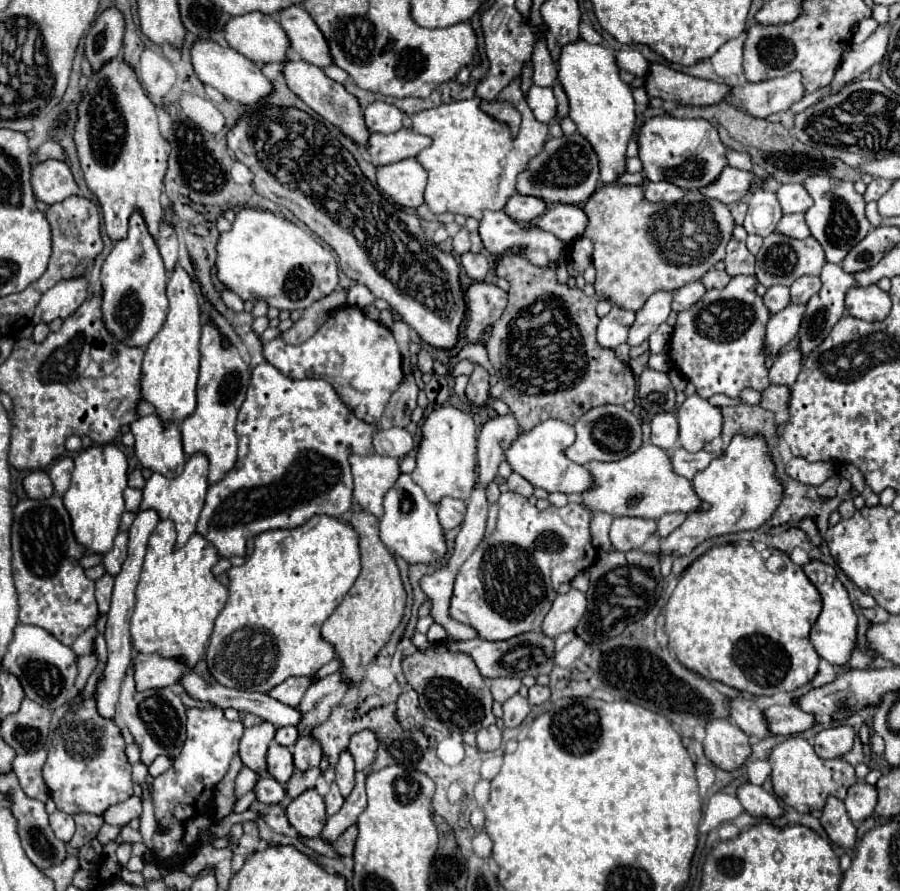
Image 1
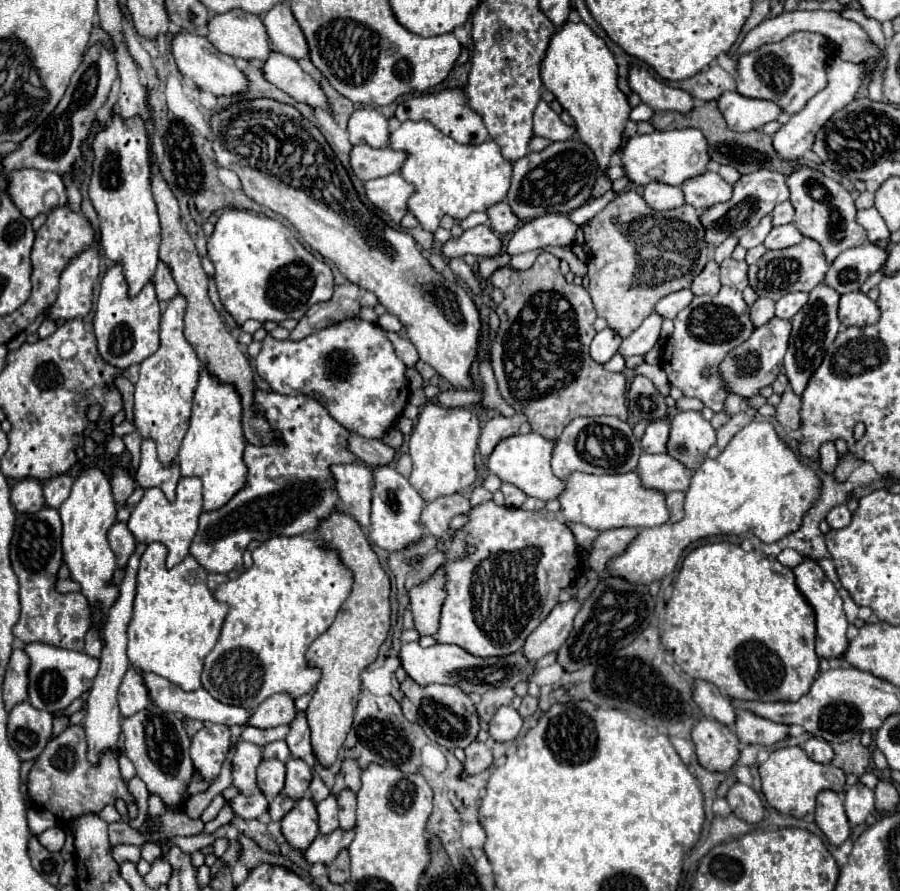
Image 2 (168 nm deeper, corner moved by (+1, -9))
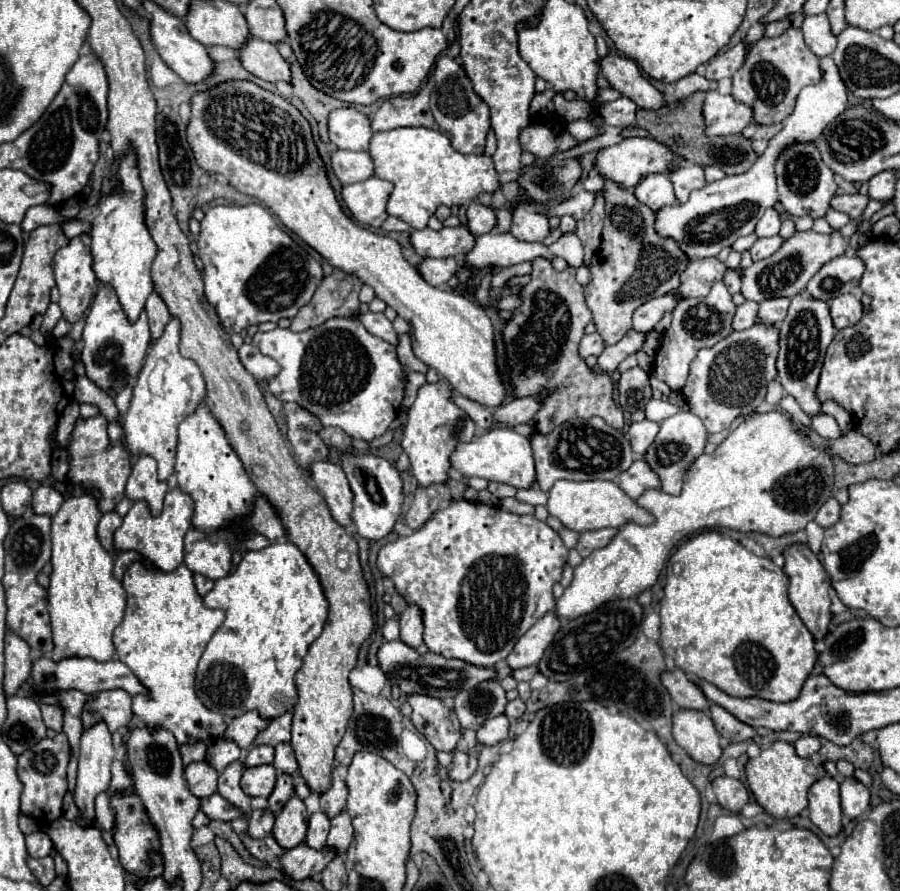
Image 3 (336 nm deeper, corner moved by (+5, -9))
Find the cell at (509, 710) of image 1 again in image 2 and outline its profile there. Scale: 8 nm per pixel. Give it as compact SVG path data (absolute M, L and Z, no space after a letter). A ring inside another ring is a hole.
M506 706L494 714L488 732L496 742L508 742L518 736L520 728L522 728L522 716L518 716L518 712L512 706Z

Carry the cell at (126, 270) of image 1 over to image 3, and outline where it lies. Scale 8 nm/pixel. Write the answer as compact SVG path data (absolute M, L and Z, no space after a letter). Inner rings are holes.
M100 286L92 308L86 316L84 332L84 350L82 350L82 364L86 368L88 380L92 380L104 392L120 392L130 380L134 380L144 364L146 350L150 346L150 330L146 312L138 318L138 322L128 322L126 314L122 312L116 292L110 286Z

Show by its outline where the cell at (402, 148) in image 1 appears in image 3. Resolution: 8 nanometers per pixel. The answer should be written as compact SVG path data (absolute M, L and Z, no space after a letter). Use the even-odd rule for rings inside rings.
M336 150L332 154L332 170L336 178L346 186L354 182L362 182L374 174L374 164L368 152L350 152Z

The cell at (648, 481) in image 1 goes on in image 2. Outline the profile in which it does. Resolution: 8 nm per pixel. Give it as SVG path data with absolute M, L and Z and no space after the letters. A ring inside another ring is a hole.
M574 472L566 480L566 490L558 500L560 500L558 516L562 520L580 522L600 532L618 526L632 526L632 528L662 526L668 522L670 516L666 506L666 494L658 492L656 488L644 488L642 480L638 480L638 472L602 474L602 476Z

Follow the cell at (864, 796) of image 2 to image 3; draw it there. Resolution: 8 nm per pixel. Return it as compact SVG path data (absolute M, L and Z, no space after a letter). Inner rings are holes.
M848 776L840 782L840 798L842 798L842 814L848 818L862 816L870 806L870 790L854 776Z

